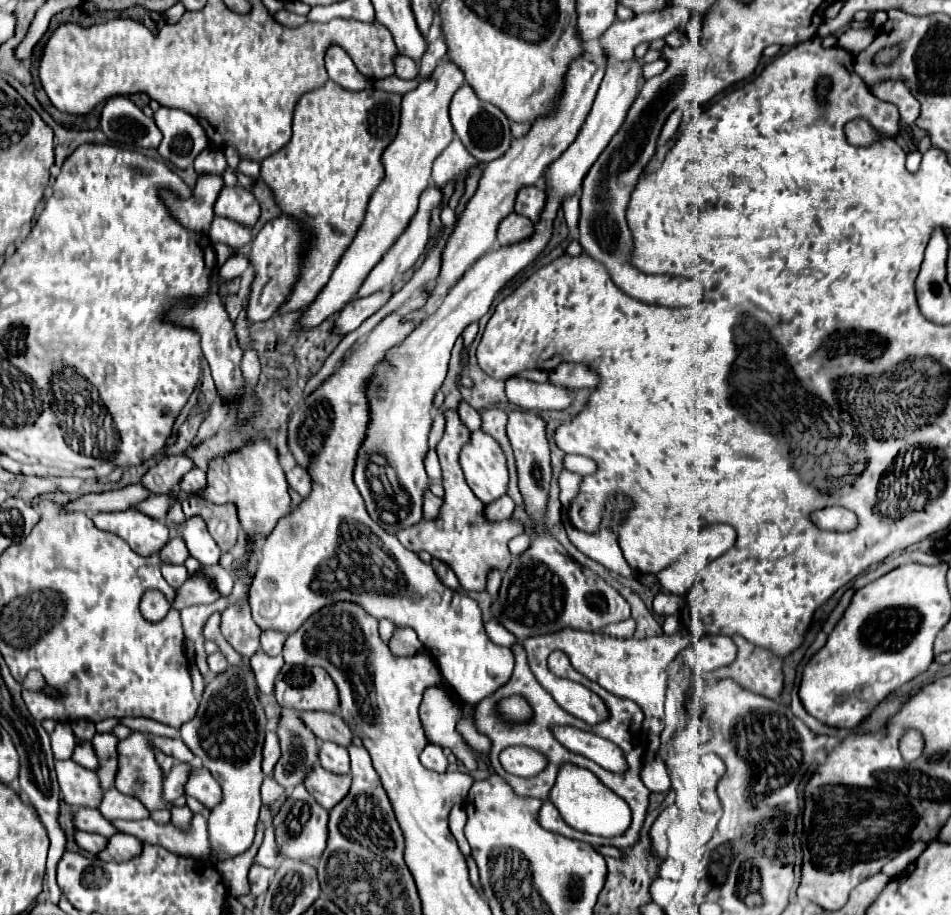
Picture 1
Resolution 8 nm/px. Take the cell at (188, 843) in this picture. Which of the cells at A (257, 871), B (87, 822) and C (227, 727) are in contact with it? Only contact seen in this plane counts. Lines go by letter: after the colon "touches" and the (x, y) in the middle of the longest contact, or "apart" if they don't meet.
A: apart
B: touches (116, 826)
C: touches (208, 832)

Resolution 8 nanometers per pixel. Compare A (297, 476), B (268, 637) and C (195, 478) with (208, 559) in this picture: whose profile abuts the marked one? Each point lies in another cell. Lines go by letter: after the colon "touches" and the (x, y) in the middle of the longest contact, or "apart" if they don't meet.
A: apart
B: apart
C: apart

